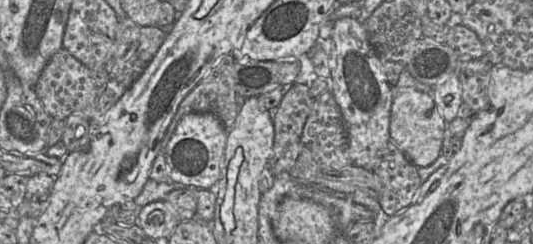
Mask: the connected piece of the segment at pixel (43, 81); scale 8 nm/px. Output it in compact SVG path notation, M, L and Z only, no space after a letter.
M61 48L50 58L35 84L34 90L53 119L65 120L71 114L76 113L84 114L89 118L95 116L95 103L99 89L90 76L89 68L65 48Z

